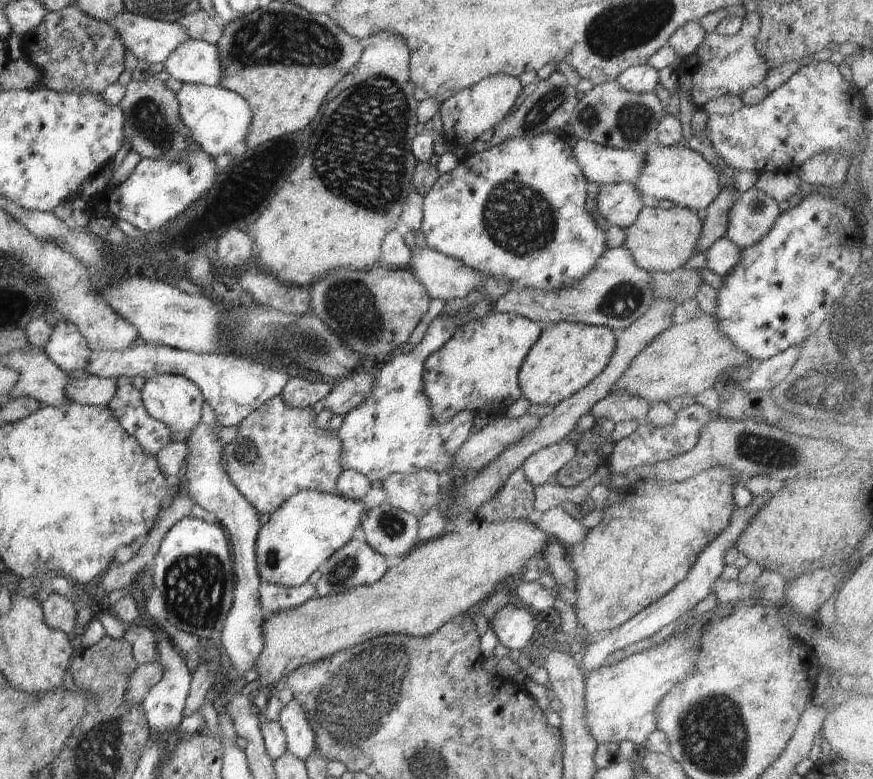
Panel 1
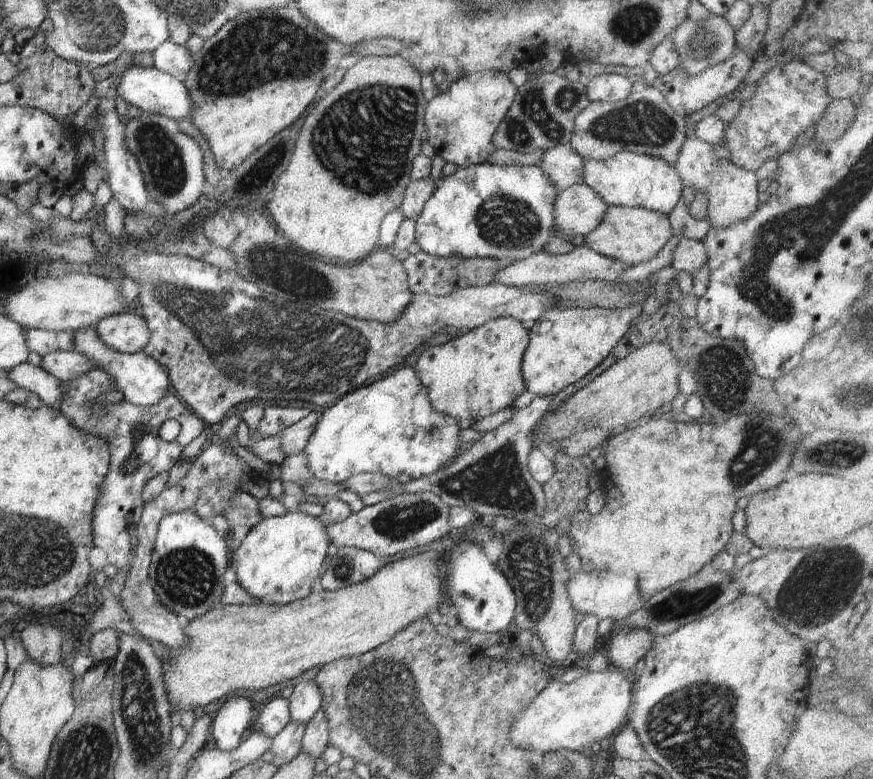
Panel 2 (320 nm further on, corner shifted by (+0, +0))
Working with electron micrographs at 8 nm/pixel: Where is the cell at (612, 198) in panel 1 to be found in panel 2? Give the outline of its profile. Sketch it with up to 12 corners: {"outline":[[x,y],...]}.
{"outline":[[584,183],[559,189],[554,227],[579,240],[610,208]]}

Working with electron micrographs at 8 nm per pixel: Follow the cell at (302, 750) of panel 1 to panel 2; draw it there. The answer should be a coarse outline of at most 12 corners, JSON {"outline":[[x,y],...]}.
{"outline":[[300,679],[289,697],[292,720],[307,724],[321,709],[322,693]]}

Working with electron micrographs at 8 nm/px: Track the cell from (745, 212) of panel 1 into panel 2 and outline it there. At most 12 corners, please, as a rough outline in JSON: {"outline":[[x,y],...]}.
{"outline":[[687,138],[675,162],[711,228],[758,210],[756,173]]}

